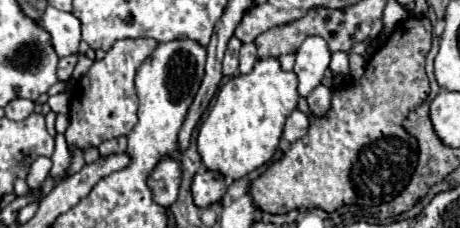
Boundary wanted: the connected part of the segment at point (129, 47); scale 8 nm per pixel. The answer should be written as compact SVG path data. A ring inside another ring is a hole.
M116 40L102 60L94 60L90 70L74 84L70 100L70 126L66 130L68 146L100 146L104 140L128 136L138 122L138 98L134 92L134 74L138 66L154 52L156 40Z

